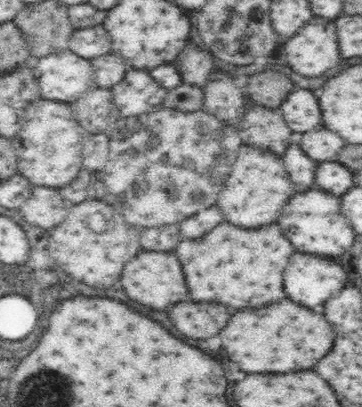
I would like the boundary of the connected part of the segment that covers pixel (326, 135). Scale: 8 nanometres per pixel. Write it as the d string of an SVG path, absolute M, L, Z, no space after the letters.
M313 130L301 136L301 148L317 162L337 162L337 154L343 148L343 138L331 130Z

